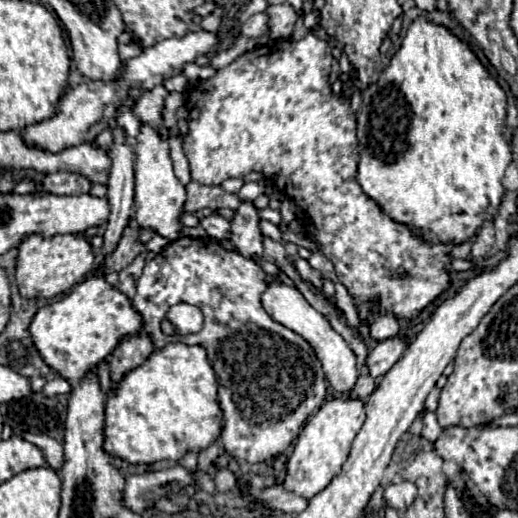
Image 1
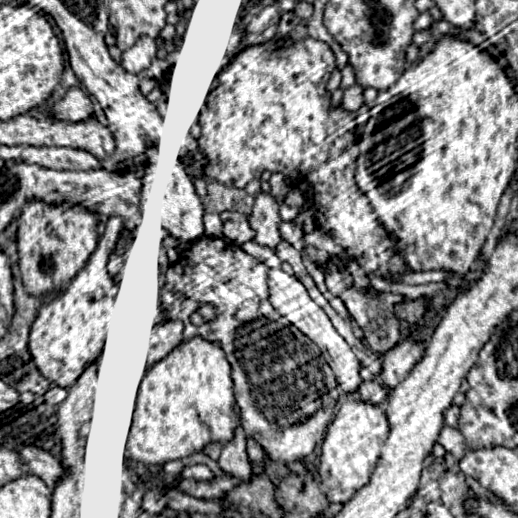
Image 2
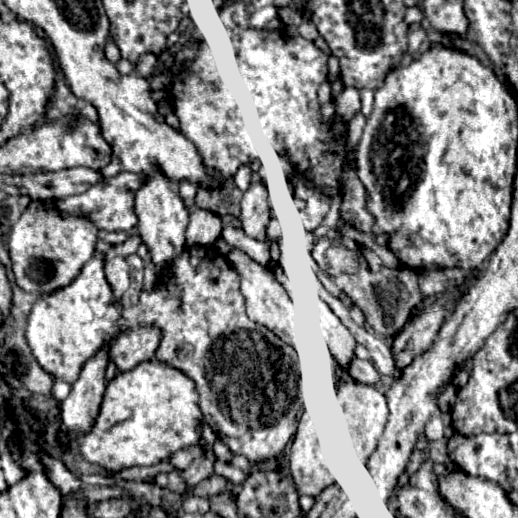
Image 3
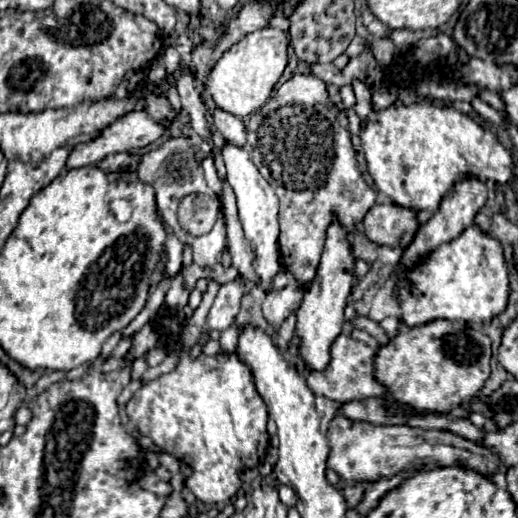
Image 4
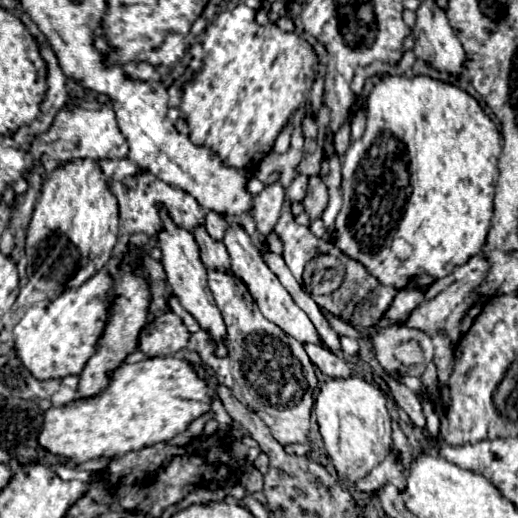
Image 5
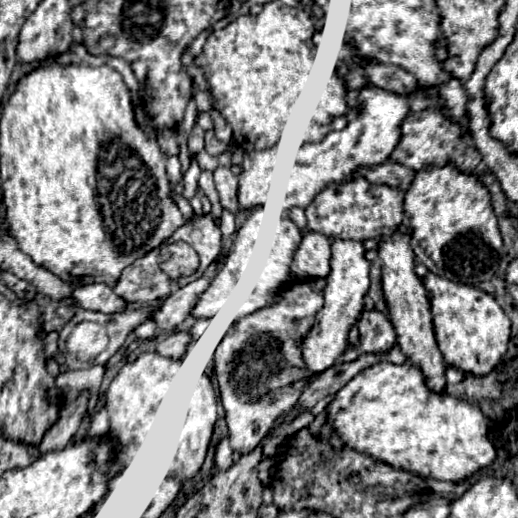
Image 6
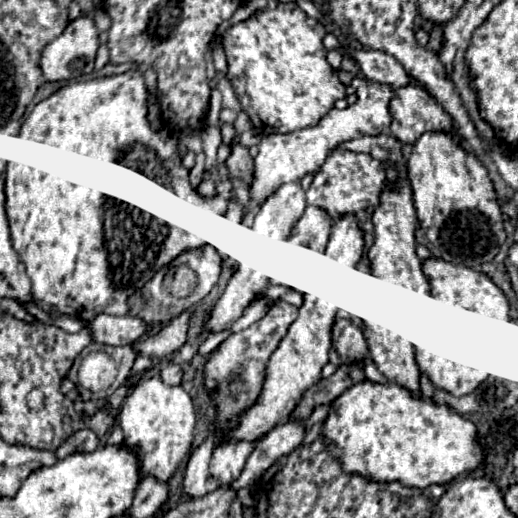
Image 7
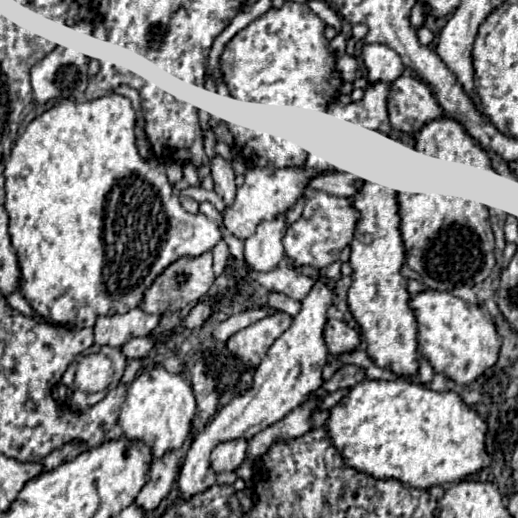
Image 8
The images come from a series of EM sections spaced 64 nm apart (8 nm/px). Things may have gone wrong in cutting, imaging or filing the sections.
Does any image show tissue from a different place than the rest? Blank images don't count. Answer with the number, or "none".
none

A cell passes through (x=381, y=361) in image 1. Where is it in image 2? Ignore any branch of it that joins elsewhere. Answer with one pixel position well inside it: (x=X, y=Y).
(x=395, y=366)

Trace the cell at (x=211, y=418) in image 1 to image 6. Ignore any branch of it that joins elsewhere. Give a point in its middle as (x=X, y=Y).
(x=383, y=412)

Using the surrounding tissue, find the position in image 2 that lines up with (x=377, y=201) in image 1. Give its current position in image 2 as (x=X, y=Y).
(x=379, y=207)

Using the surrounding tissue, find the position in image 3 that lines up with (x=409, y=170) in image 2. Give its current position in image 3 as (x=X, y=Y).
(x=415, y=162)

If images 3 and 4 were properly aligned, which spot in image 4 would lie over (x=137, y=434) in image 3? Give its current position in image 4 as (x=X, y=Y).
(x=421, y=136)

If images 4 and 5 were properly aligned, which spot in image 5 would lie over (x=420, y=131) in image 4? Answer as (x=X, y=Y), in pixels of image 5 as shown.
(x=154, y=422)

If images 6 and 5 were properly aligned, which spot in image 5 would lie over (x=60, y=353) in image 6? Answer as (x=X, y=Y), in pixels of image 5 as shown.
(x=435, y=364)

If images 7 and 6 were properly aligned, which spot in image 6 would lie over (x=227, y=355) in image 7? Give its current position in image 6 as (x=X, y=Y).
(x=245, y=336)

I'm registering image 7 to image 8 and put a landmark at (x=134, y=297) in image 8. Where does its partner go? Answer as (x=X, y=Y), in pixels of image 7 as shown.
(x=134, y=301)

